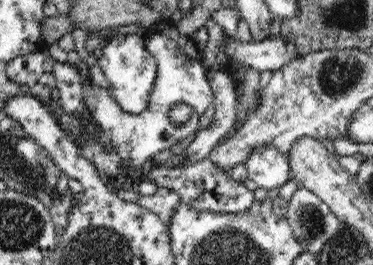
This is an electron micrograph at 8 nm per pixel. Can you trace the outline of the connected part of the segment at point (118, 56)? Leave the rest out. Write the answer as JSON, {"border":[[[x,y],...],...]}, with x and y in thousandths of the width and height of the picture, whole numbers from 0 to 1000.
{"border":[[[367,121],[354,132],[316,132],[287,143],[260,204],[257,226],[273,257],[287,302],[290,343],[327,423],[375,430],[391,411],[413,302],[421,291],[424,238],[391,181],[391,140]]]}

